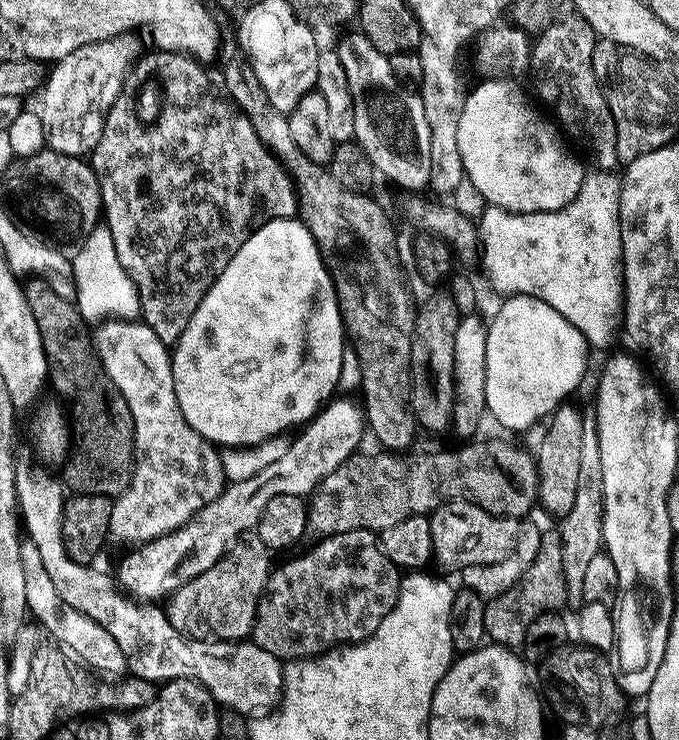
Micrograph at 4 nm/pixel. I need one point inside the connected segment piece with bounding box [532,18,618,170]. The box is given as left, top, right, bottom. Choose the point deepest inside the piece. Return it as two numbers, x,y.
565,79

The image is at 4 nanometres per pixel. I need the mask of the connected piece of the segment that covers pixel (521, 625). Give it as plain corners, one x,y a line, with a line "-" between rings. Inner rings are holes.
541,531
538,554
534,554
534,562
502,594
495,596
493,600
487,601
484,606
484,635
491,643
501,645
505,648
515,649
523,645
526,638
526,626
534,622
544,612
555,612
563,609
564,599
569,599
570,593
566,574
562,566
562,538
559,531

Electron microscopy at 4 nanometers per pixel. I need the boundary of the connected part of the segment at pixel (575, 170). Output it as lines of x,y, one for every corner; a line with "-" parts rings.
508,78
488,79
492,80
478,85
472,93
469,91
465,95
458,121
457,144
465,177
493,208
505,208
507,212
553,212
565,208
580,192
586,168
564,145
565,137
561,129
528,101
527,94
518,85
504,80

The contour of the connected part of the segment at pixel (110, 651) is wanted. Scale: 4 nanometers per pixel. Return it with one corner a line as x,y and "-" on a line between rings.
25,539
21,546
22,571
26,576
26,602
27,611
32,616
36,615
35,623
41,629
43,627
49,632
51,639
58,647
64,649
71,659
79,662
85,669
93,673
101,672
104,678
120,678
128,672
128,663
114,638
94,622
94,618
86,618
66,598
58,594
58,589
54,587
54,582
50,579
50,574
46,574
46,566
42,566
42,554
38,554
38,546
34,542

